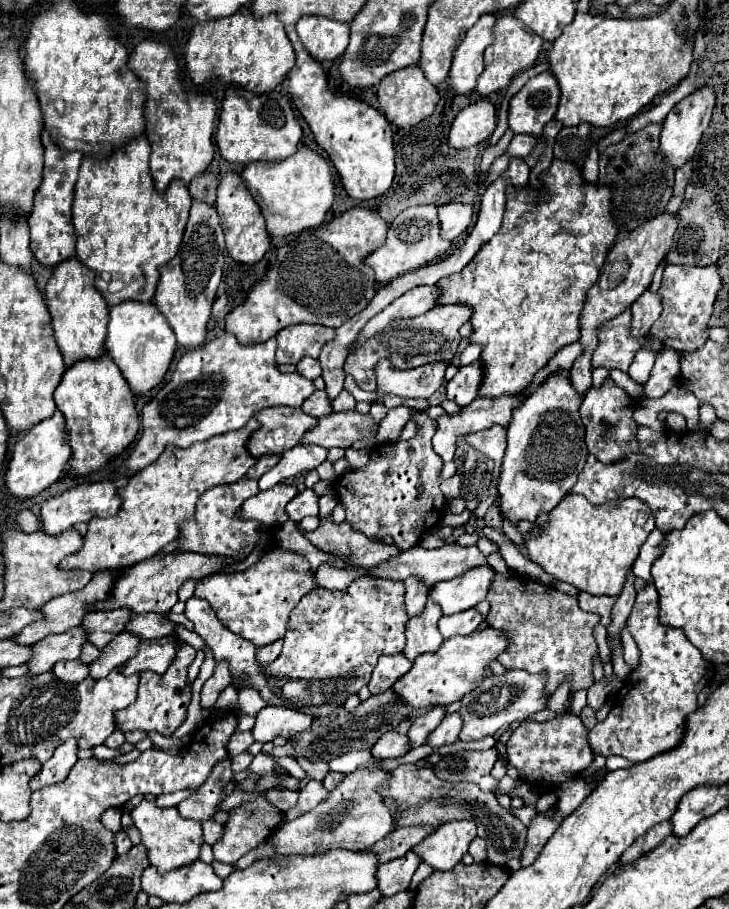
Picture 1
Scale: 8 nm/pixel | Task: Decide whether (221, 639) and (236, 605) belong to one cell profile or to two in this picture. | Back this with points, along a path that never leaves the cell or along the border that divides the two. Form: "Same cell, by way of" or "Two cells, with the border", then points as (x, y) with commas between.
Two cells, with the border (194, 596), (208, 601), (220, 623), (229, 632), (253, 642), (256, 649)

